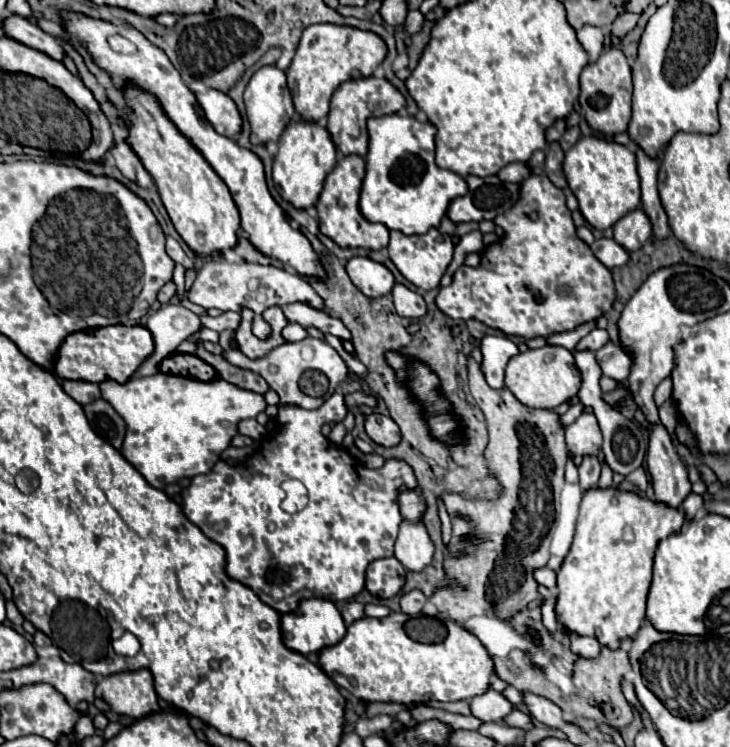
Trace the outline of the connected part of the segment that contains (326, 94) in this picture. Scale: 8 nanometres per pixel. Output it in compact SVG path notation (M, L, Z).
M313 24L305 28L291 66L285 72L295 112L301 116L301 120L323 122L329 112L331 94L337 90L337 86L347 80L355 80L357 76L371 76L373 70L383 62L385 54L385 42L373 32L337 24Z

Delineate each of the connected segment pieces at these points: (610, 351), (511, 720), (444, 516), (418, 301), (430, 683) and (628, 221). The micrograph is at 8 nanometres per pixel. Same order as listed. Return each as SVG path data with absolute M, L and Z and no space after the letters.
M607 342L603 348L595 352L595 360L601 366L603 374L613 378L613 380L625 380L629 376L631 368L631 356L621 348L611 342Z
M519 710L509 712L509 716L505 716L505 720L501 720L501 724L505 724L505 726L517 726L517 728L523 728L523 730L533 728L531 726L531 716L525 714L525 712L519 712Z
M439 499L437 501L437 506L439 511L439 517L442 523L442 540L446 548L448 548L452 532L452 521L447 513L446 507L442 499Z
M395 284L395 288L391 290L391 298L395 302L397 314L405 316L405 318L421 318L427 312L425 300L421 298L421 294L409 290L403 284Z
M391 612L385 618L365 616L355 620L341 642L319 652L319 666L337 686L363 702L453 702L471 700L473 696L487 692L493 662L477 636L453 620L443 620L447 626L443 642L423 644L407 636L407 620L409 616L403 612Z
M641 208L625 214L615 226L613 226L613 240L621 244L627 252L639 250L651 236L651 222L645 216Z

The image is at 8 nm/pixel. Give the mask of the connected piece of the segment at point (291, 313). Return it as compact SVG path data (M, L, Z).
M293 302L293 304L285 304L281 306L281 310L285 312L285 318L291 324L301 324L303 328L317 328L323 334L329 332L341 340L351 340L349 330L343 326L341 320L333 318L331 314L327 314L325 310L317 310L309 304L301 304L301 302Z

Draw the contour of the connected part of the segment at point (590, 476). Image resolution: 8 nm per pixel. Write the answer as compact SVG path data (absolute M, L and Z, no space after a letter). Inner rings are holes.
M585 456L583 464L579 466L579 486L581 486L581 490L587 492L589 488L595 488L599 474L601 474L599 460L595 456Z

